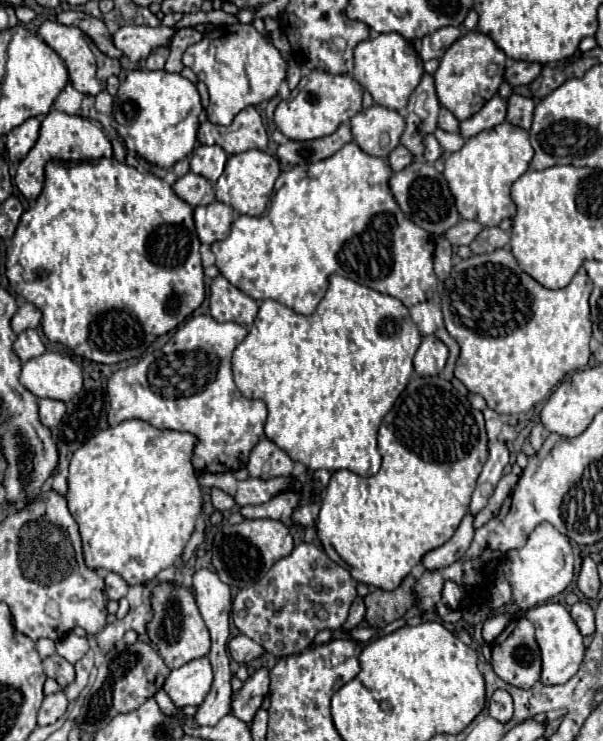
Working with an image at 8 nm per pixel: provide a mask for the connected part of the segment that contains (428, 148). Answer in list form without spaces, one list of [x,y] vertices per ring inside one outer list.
[[[427,135],[425,137],[425,159],[429,163],[435,163],[441,155],[443,155],[443,149],[441,149],[439,141],[435,139],[435,135]]]

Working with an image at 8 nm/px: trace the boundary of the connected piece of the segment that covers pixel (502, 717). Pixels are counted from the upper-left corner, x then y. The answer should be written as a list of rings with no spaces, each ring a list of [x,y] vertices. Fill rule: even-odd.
[[[497,689],[489,701],[489,715],[501,723],[507,723],[513,715],[513,699],[505,689]]]

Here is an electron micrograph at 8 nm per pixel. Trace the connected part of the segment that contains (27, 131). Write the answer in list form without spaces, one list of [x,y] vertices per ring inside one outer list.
[[[31,117],[23,125],[15,127],[7,135],[7,143],[5,143],[9,161],[19,163],[31,151],[31,147],[35,145],[37,135],[39,135],[39,119],[35,119],[35,117]]]

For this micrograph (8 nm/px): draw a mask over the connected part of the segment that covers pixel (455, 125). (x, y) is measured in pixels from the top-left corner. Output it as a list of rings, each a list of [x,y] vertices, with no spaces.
[[[441,107],[441,113],[439,113],[439,127],[443,131],[449,131],[449,133],[455,133],[459,131],[459,119],[445,107]]]

